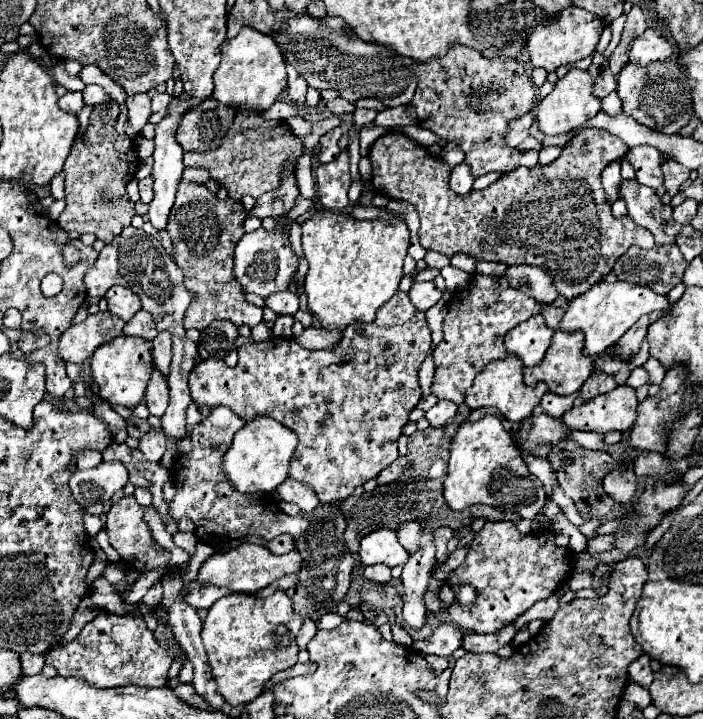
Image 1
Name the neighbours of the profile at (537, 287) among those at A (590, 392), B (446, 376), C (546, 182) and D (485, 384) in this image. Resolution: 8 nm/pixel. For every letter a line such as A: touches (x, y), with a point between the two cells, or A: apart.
A: apart
B: touches (522, 290)
C: touches (542, 268)
D: apart

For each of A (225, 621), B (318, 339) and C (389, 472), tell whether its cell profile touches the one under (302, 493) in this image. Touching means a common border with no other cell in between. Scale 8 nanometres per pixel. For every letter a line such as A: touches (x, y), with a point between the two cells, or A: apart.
A: apart
B: apart
C: apart

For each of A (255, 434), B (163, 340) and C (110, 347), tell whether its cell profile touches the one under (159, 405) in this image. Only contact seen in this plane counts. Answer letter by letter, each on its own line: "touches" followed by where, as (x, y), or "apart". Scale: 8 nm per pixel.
A: apart
B: touches (159, 370)
C: touches (148, 383)

